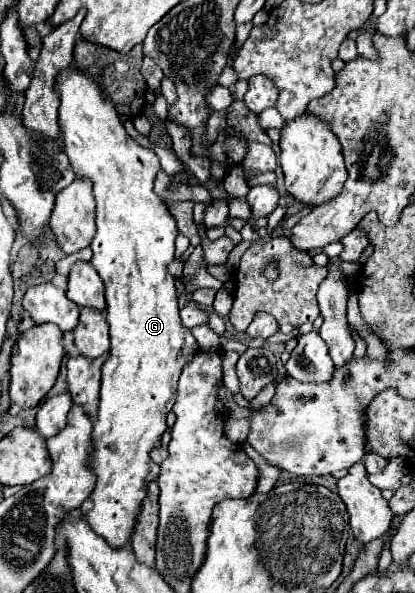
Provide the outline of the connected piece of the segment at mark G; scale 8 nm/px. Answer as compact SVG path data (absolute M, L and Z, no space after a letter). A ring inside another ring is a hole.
M68 66L58 76L56 90L62 102L60 126L64 136L64 152L74 164L74 170L92 180L92 194L96 200L96 236L90 244L94 252L90 264L96 268L106 286L106 320L110 324L110 354L102 366L100 408L92 428L94 450L90 452L90 470L96 474L96 488L90 494L90 500L94 506L82 516L88 526L110 544L110 548L122 548L134 534L142 498L146 496L146 484L156 480L160 474L160 466L152 462L150 450L160 444L160 438L168 428L166 414L174 406L178 378L182 368L198 352L198 342L190 328L182 326L174 278L168 274L168 264L174 260L174 238L178 228L166 202L152 190L154 178L160 170L158 156L154 150L144 148L130 138L114 106L102 98L98 84L76 66Z

